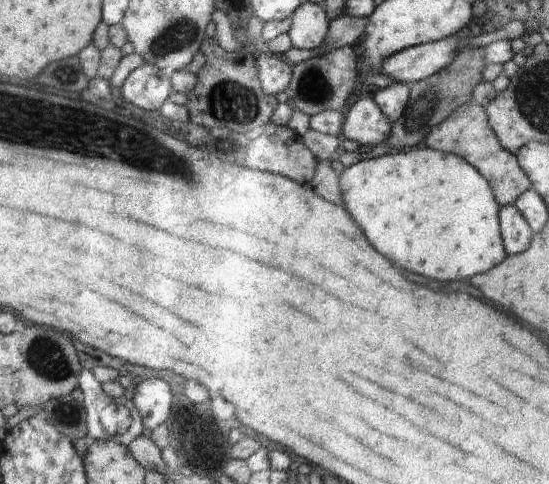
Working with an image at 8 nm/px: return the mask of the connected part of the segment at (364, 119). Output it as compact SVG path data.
M361 98L352 106L345 108L345 120L342 132L345 138L361 144L386 142L392 124L382 113L373 98Z

